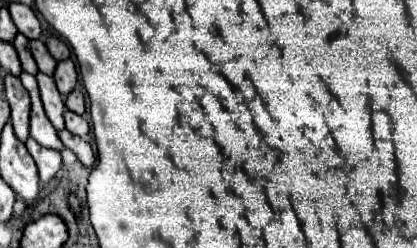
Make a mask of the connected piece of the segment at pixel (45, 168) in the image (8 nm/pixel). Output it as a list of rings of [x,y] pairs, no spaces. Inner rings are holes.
[[[32,138],[26,142],[26,148],[28,148],[30,156],[34,158],[34,162],[38,166],[38,174],[40,174],[42,184],[48,184],[56,176],[56,172],[60,170],[60,166],[62,166],[60,154],[52,152],[48,148],[40,148],[36,144],[36,140],[32,140]]]

